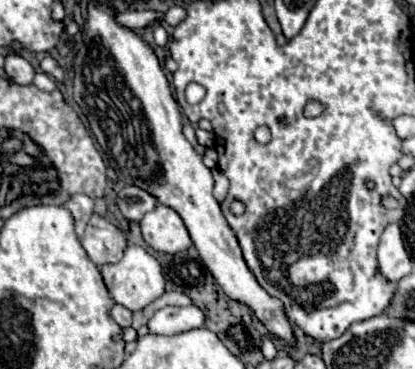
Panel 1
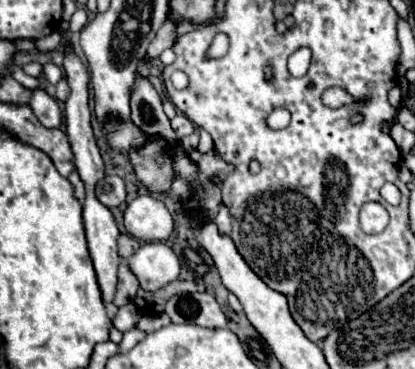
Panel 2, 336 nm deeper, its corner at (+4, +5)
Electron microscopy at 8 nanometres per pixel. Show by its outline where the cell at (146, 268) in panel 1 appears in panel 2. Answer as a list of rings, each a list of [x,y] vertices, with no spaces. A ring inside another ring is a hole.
[[[144,243],[126,265],[144,291],[158,291],[180,275],[180,261],[166,243]]]

